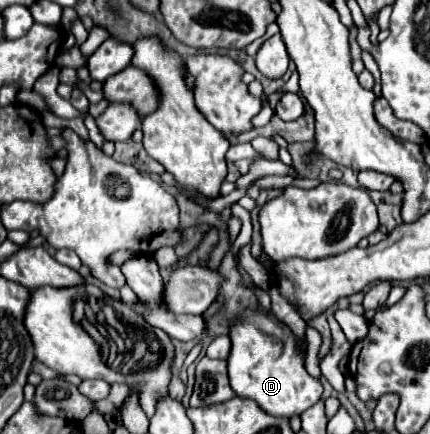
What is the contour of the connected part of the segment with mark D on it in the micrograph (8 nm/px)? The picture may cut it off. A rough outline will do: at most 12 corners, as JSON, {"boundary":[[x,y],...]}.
{"boundary":[[272,312],[230,324],[228,376],[272,416],[322,396],[306,340]]}

